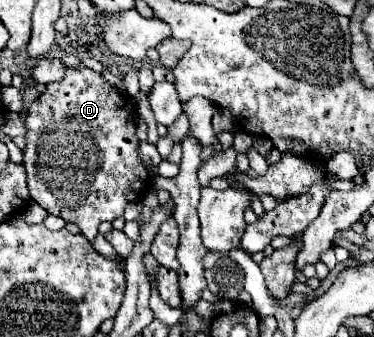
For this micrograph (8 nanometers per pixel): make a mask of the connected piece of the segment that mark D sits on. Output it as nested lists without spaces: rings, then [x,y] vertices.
[[[80,66],[80,68],[68,68],[66,70],[66,78],[62,82],[54,82],[54,84],[48,84],[46,86],[46,92],[42,92],[28,108],[28,114],[26,114],[26,128],[28,128],[28,134],[26,134],[26,150],[24,150],[24,168],[26,168],[26,174],[28,174],[28,190],[30,190],[30,196],[36,204],[40,204],[48,214],[54,214],[54,216],[62,216],[64,220],[68,222],[74,222],[76,226],[80,226],[82,234],[94,242],[96,234],[98,234],[98,226],[102,220],[114,220],[118,216],[124,214],[124,208],[128,206],[128,202],[134,202],[138,200],[142,194],[146,194],[146,188],[152,186],[152,176],[150,176],[150,168],[144,164],[144,160],[140,158],[138,154],[138,136],[136,136],[136,106],[132,104],[130,96],[128,94],[122,94],[118,92],[116,88],[112,88],[100,74],[92,72],[90,68],[86,66]]]

